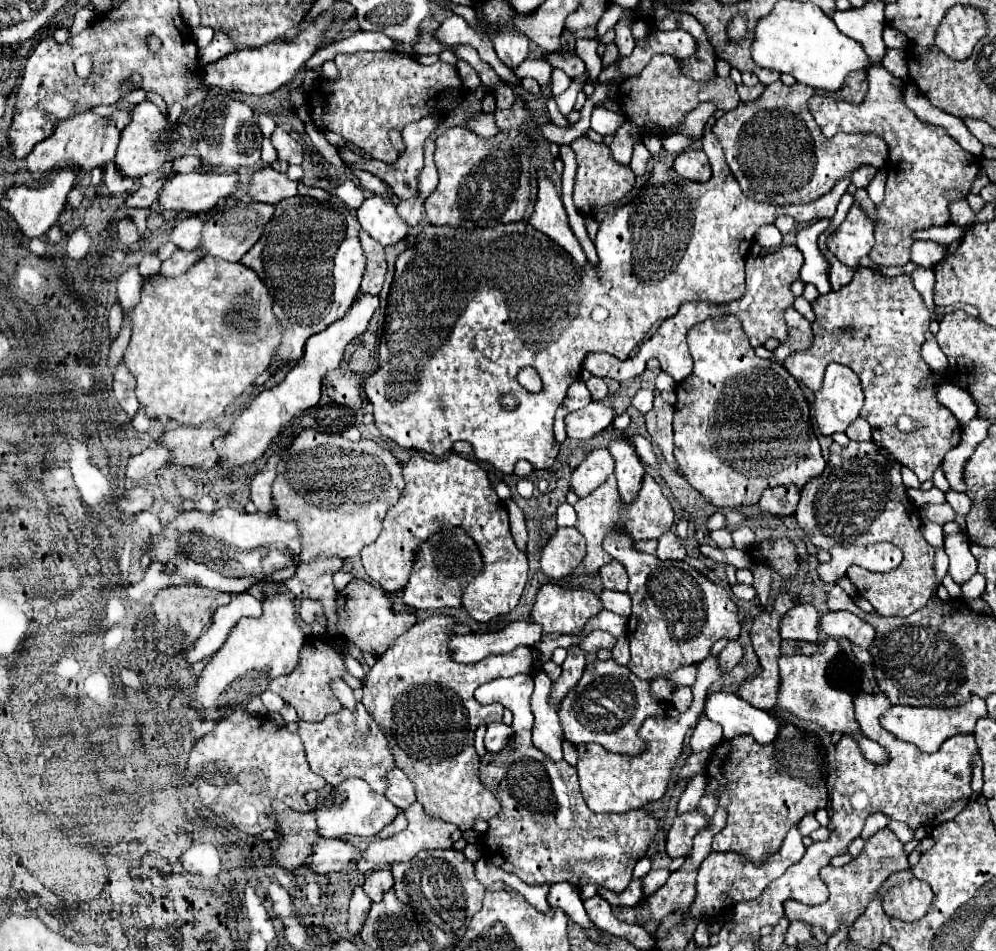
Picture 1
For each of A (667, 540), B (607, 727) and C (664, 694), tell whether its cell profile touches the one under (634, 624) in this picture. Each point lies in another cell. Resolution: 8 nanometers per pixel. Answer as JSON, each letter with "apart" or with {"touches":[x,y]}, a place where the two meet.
{"A":{"touches":[668,559]},"B":{"touches":[635,674]},"C":{"touches":[657,676]}}

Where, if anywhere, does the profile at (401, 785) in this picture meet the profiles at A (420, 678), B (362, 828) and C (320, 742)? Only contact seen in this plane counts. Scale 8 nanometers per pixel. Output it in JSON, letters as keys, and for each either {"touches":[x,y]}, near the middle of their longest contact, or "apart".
{"A":{"touches":[410,781]},"B":{"touches":[392,801]},"C":{"touches":[386,779]}}

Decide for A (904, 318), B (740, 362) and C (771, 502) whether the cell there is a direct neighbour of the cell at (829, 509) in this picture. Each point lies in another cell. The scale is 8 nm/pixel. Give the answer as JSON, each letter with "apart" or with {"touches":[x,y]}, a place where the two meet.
{"A":{"touches":[896,460]},"B":{"touches":[814,476]},"C":{"touches":[798,502]}}

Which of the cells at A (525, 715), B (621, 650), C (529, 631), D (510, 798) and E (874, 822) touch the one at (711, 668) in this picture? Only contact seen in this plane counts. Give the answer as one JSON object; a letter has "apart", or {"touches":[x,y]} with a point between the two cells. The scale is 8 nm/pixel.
{"A":"apart","B":"apart","C":"apart","D":{"touches":[590,808]},"E":"apart"}

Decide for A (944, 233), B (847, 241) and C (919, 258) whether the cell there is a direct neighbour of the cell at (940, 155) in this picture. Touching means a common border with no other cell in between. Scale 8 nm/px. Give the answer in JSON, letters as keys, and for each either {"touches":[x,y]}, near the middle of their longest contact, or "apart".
{"A":{"touches":[926,228]},"B":{"touches":[874,239]},"C":{"touches":[909,250]}}

